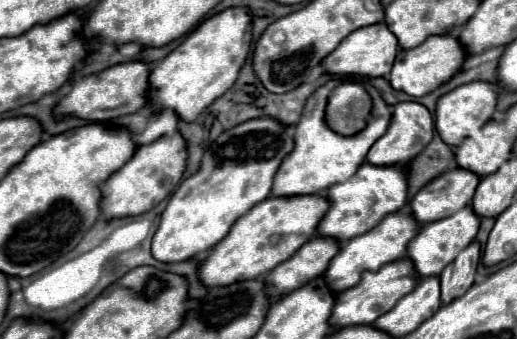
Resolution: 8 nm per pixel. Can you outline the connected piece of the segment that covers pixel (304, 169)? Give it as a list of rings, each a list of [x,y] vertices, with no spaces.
[[[338,79],[328,81],[326,85],[322,85],[306,103],[304,111],[302,111],[302,119],[296,125],[296,133],[294,133],[294,151],[290,151],[290,155],[286,155],[286,159],[282,159],[276,175],[274,175],[274,183],[272,183],[272,193],[274,197],[296,197],[296,195],[316,195],[326,191],[328,187],[336,185],[336,183],[344,183],[346,179],[350,179],[358,167],[364,163],[368,149],[372,147],[372,143],[384,135],[384,131],[388,129],[390,117],[392,117],[392,107],[388,107],[380,93],[366,83],[366,91],[372,97],[374,103],[374,111],[368,117],[366,127],[356,133],[356,135],[340,135],[334,133],[326,121],[324,121],[324,113],[326,113],[326,105],[328,105],[328,95],[338,87]]]

